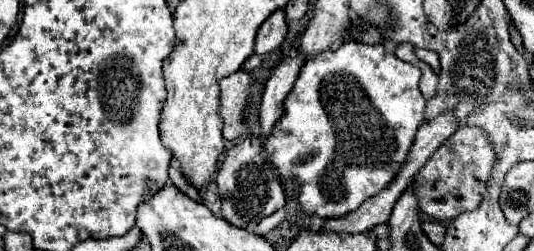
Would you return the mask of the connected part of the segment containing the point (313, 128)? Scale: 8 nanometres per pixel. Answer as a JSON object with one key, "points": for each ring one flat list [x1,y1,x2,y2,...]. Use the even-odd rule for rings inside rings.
{"points":[[347,40,341,44,339,50,335,52,323,52,319,54,317,58,313,60,307,60,303,64,303,68,299,70,299,76,291,88,291,92,287,94,285,98,285,110,283,110,283,116,277,120,271,136,267,138,265,142,265,152,267,152,267,158,271,162,271,166,277,170,279,178,281,180,295,180,299,190,297,190,297,204,301,208,301,212,309,214,309,216,319,216,319,218,337,218,337,216,345,216,349,212,355,212,365,200,369,200,371,196,379,194,381,190,385,190,393,180,395,176,399,174,401,166,405,164,407,156,409,156,409,148,413,146,413,138,415,138,415,132,417,128,423,124,425,120,425,98,419,90,419,78,421,78,421,70,409,62,401,62,393,52,385,50,383,44,365,44,365,42,355,42,355,40]]}

